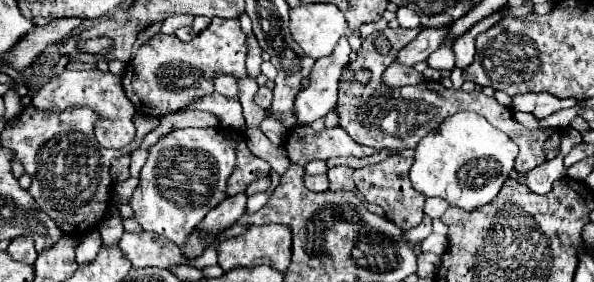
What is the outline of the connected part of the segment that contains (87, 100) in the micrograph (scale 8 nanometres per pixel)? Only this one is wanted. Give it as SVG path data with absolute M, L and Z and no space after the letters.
M99 69L95 71L63 71L59 77L53 77L45 85L41 85L33 97L33 107L37 111L65 111L71 107L89 107L99 115L99 121L95 125L95 137L103 147L121 149L129 145L135 137L135 127L131 117L135 115L135 109L131 101L125 97L125 91L121 87L121 77L115 77L113 73L103 73Z

